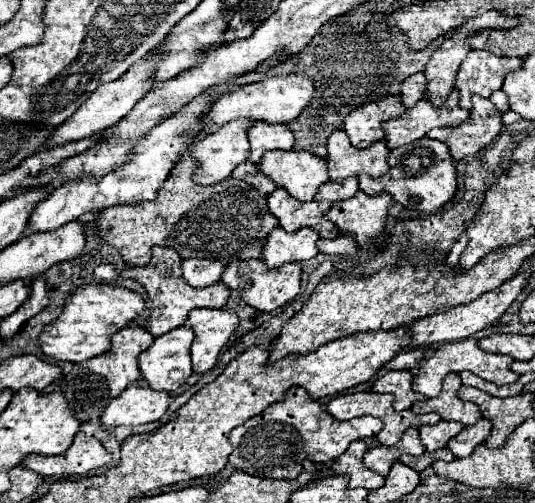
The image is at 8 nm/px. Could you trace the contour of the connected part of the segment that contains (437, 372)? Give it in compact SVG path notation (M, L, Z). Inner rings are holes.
M466 338L466 340L460 340L460 342L448 342L448 344L442 344L430 358L422 360L420 362L420 372L416 374L414 378L414 388L416 392L422 392L424 396L428 398L434 398L440 394L442 390L442 380L444 376L448 376L450 372L472 372L488 382L494 382L494 384L512 384L518 380L518 374L514 374L510 370L510 364L514 360L510 356L502 356L502 354L488 354L488 352L482 352L476 344L476 338Z

